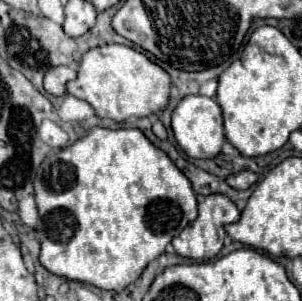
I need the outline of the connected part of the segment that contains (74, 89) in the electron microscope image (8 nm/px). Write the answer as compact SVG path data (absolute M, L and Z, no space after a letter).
M101 45L89 49L81 61L79 71L73 81L67 83L67 93L87 101L97 117L109 117L117 123L129 117L157 115L165 109L171 91L171 77L167 71L151 63L143 53L127 45Z

